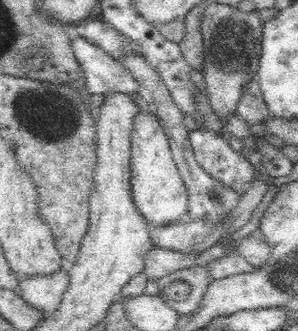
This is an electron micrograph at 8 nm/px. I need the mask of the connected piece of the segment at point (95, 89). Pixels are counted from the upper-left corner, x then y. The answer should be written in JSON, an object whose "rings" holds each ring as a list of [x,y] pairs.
{"rings":[[[78,36],[71,41],[71,48],[84,72],[88,95],[139,93],[139,86],[132,74],[97,45],[92,45],[87,39]]]}

